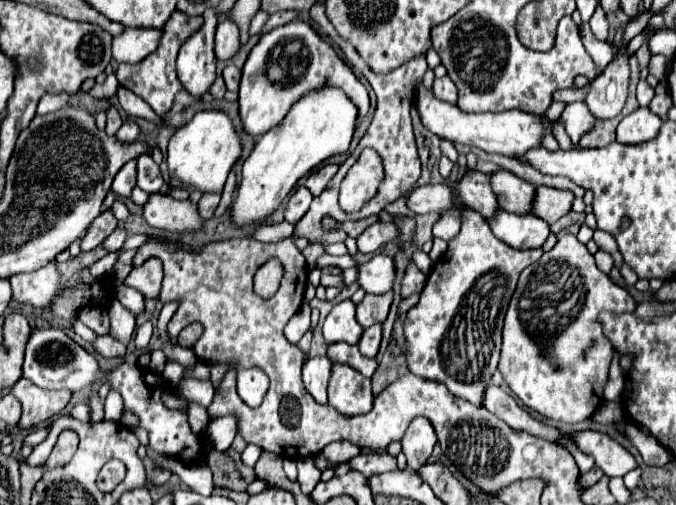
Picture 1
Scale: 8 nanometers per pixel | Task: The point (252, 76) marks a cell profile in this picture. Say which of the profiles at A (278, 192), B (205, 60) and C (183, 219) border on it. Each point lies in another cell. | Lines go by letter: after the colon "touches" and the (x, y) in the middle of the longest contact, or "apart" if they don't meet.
A: touches (307, 94)
B: apart
C: apart

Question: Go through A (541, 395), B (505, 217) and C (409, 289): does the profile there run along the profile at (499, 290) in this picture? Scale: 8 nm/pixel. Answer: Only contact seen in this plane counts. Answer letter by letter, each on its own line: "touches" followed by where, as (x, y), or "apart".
A: touches (508, 305)
B: touches (506, 242)
C: touches (424, 285)

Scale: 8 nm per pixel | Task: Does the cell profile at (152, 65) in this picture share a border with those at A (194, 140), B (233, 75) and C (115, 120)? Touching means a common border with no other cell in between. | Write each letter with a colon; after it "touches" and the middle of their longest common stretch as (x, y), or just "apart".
A: apart
B: apart
C: apart

